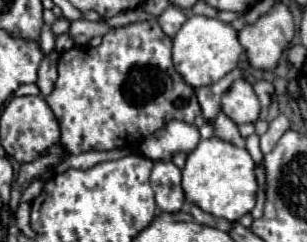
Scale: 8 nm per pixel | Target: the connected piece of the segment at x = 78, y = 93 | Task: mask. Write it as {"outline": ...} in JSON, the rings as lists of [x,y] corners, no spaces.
{"outline":[[[157,20],[113,28],[97,48],[63,52],[59,78],[45,100],[61,124],[61,146],[67,154],[113,150],[119,146],[119,138],[139,142],[167,120],[205,124],[195,90],[173,68],[171,38],[163,34]]]}

